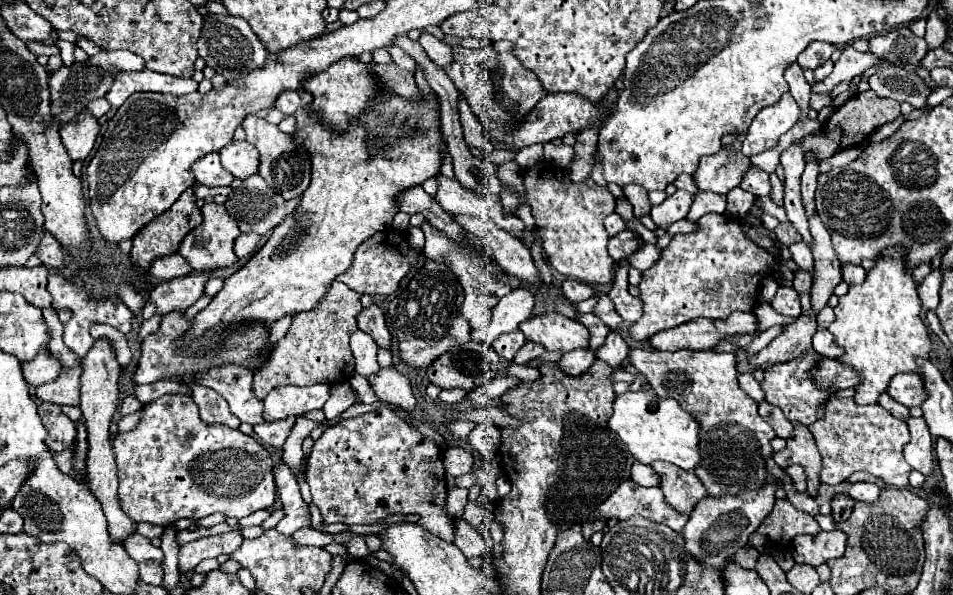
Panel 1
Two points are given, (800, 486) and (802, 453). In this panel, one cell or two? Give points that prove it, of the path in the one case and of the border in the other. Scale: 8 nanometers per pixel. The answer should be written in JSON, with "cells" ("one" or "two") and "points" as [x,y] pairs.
{"cells":"two","points":[[784,469],[788,468],[789,466],[792,466],[793,464],[804,466],[804,469],[807,473],[807,493]]}

